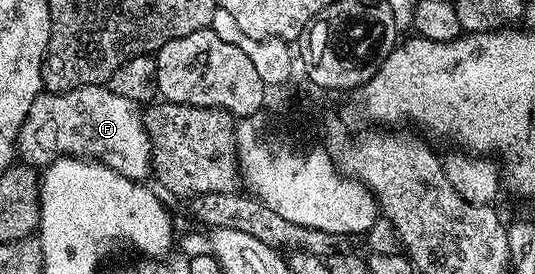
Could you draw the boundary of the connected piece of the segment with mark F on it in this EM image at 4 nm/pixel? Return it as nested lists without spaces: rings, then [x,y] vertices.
[[[87,85],[65,93],[41,91],[30,106],[30,115],[22,123],[16,137],[16,148],[19,156],[33,167],[47,167],[59,157],[74,156],[101,161],[106,167],[137,183],[143,182],[143,177],[152,173],[152,144],[144,126],[141,106],[130,99],[122,99],[122,95],[114,95],[114,91],[103,85]]]

